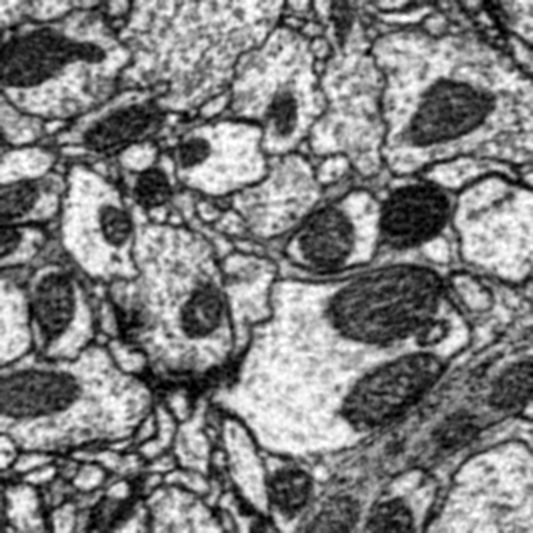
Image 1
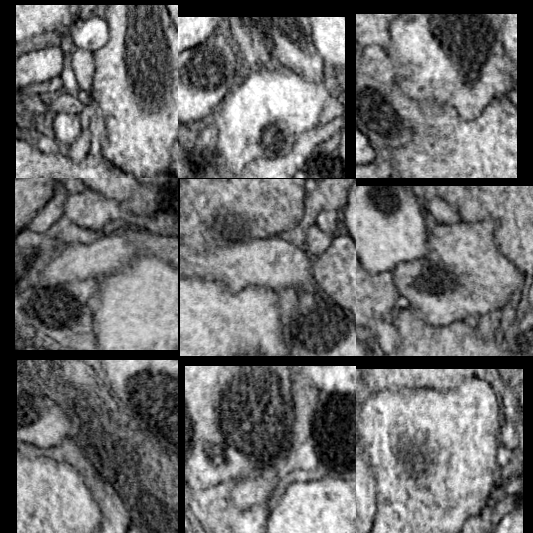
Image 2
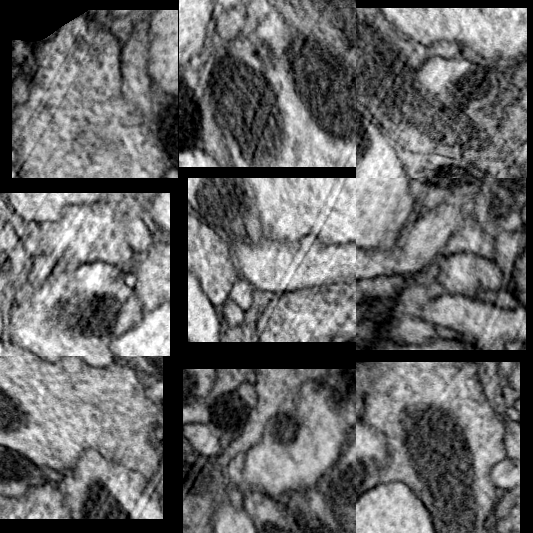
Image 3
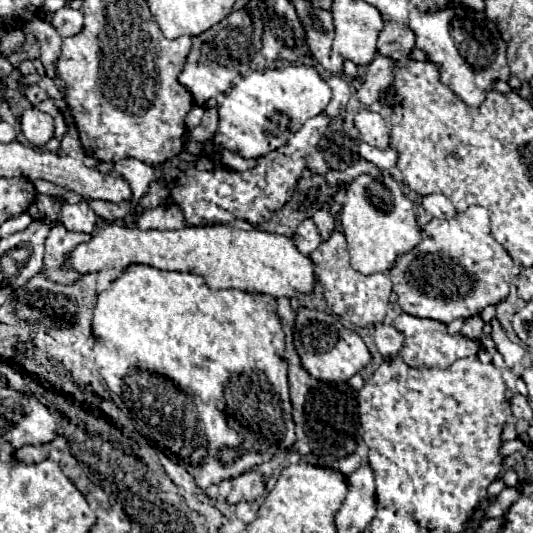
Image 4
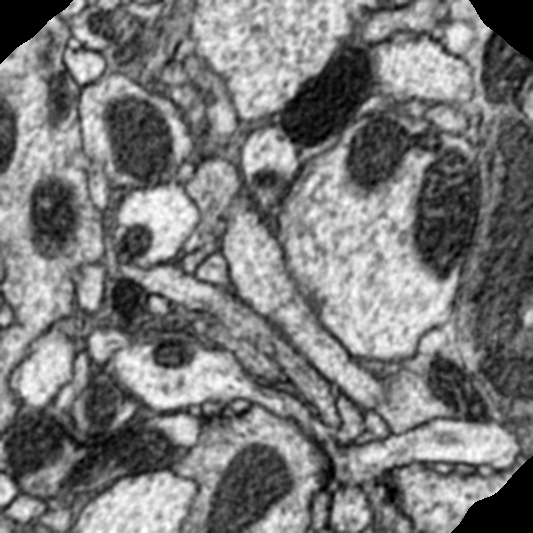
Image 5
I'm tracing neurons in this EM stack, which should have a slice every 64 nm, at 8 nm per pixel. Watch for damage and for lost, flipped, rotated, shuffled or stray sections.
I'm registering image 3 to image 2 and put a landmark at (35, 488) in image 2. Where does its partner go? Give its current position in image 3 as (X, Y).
(435, 13)

